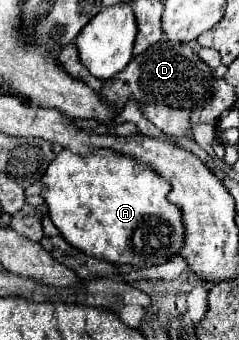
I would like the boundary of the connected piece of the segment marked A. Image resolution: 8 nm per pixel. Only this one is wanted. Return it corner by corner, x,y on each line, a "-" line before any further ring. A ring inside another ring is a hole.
62,150
48,166
42,182
42,198
46,200
52,222
66,238
66,242
70,242
86,256
102,258
112,264
148,268
168,262
170,256
178,256
180,248
184,246
182,212
166,198
170,192
170,184
156,172
150,172
150,168
138,168
138,164
134,164
134,160
130,160
128,156
110,156
110,150
98,150
90,156
78,156
70,150

